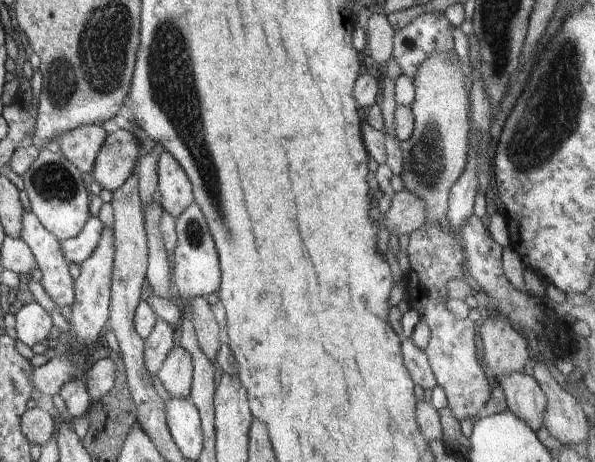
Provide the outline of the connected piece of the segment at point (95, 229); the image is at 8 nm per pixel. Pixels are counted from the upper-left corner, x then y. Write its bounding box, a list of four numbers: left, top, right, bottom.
[60,216,104,265]

